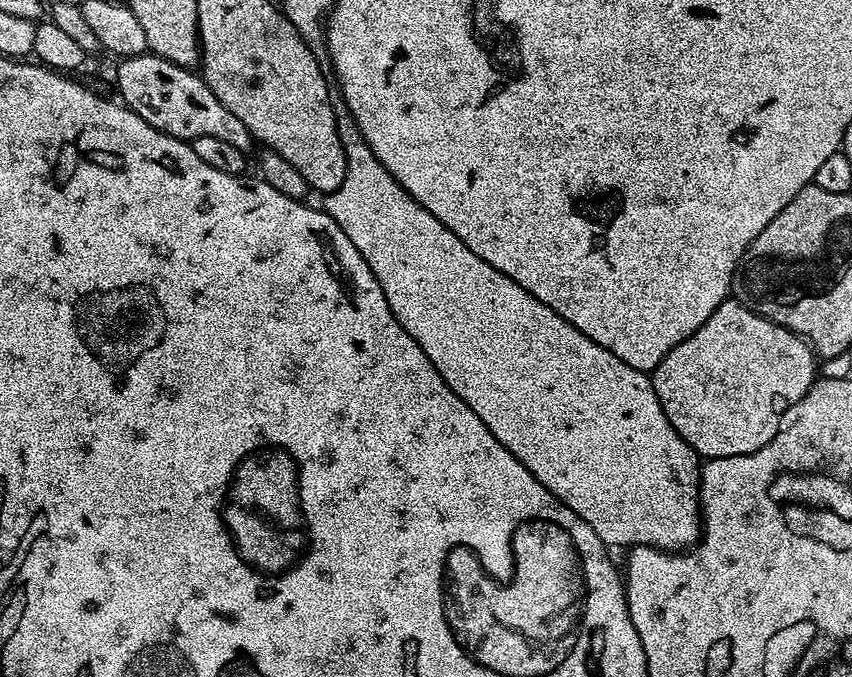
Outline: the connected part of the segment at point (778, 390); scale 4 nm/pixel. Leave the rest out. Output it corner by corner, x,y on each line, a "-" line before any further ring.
729,298
718,306
718,310
714,310
714,314
710,314
710,318
706,318
706,322
701,328
694,330
694,334
690,334
690,338
678,342
678,346
674,346
674,350
666,353
662,362
658,362
658,366
650,375
654,390
658,394
658,402
662,402
662,410
666,414
666,418
670,418
670,426
674,426
674,430
678,430
678,434
692,447
692,451
696,453
697,457
717,460
718,458
750,454
754,450
762,450
762,446
770,443
781,430
782,421
780,419
784,415
787,417
793,411
791,408
811,390
812,383
816,380
816,363
818,363
817,357
801,336
795,336
790,330
770,322
764,316
759,316
757,312
742,306
734,298

